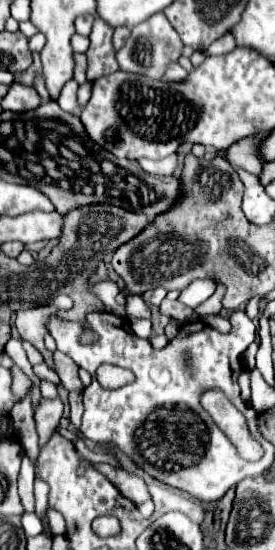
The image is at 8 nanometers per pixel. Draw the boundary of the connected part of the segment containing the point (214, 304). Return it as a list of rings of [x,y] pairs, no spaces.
[[[217,283],[217,289],[215,289],[215,293],[205,301],[205,303],[201,303],[195,311],[197,311],[197,315],[217,315],[219,311],[221,311],[221,299],[223,299],[223,293],[225,293],[225,289],[223,289],[223,285],[221,283]]]

